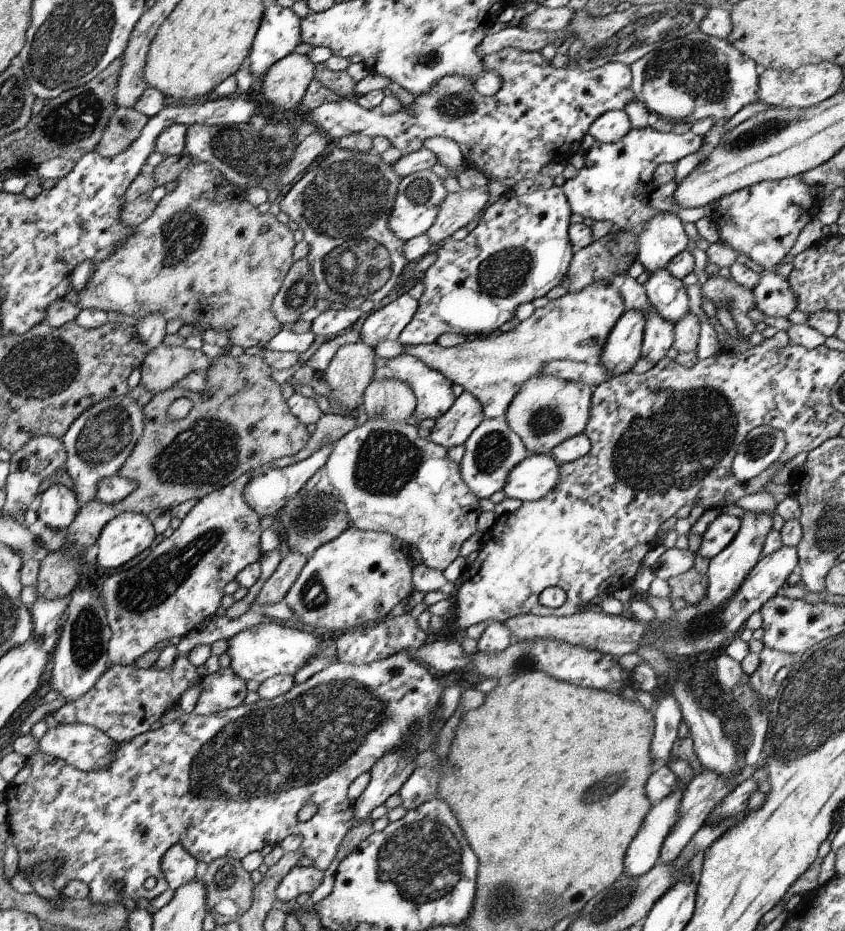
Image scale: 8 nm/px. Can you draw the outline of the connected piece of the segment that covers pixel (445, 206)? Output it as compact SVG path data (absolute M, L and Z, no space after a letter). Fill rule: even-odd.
M488 181L479 188L448 193L440 206L440 214L427 231L430 243L436 246L446 242L454 232L474 220L492 201Z

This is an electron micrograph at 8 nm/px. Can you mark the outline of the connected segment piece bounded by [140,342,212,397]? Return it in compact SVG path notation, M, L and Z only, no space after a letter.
M164 342L157 348L150 351L145 357L145 362L141 365L144 392L152 392L156 397L158 392L169 390L174 384L181 382L190 372L200 370L207 373L212 368L212 358L207 357L202 350L192 350L184 346L166 346Z

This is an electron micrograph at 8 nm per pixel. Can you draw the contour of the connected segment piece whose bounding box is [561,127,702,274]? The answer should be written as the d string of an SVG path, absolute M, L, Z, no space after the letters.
M651 127L630 128L630 132L618 142L604 143L595 140L591 148L585 152L586 162L584 162L578 175L572 180L566 180L561 190L564 192L573 214L579 214L584 219L590 218L595 221L612 221L616 230L634 232L638 238L636 261L642 264L647 273L654 274L656 270L667 269L670 260L676 254L687 249L690 242L680 218L650 206L649 196L657 188L653 183L654 170L662 164L676 165L682 158L696 153L700 146L702 146L702 137L696 136L691 131L684 134L674 134L673 132L656 132Z

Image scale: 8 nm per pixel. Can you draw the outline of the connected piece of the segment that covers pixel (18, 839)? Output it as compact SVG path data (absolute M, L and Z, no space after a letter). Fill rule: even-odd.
M404 652L394 654L389 658L384 658L371 664L362 664L361 666L335 661L330 666L326 666L324 670L316 672L306 682L295 685L286 694L278 696L273 700L261 699L259 702L252 704L243 703L241 706L236 706L229 710L220 710L220 712L210 714L210 716L198 716L195 713L180 713L173 723L165 724L158 728L158 730L149 729L146 733L132 738L128 742L116 743L114 760L108 766L100 768L100 770L90 770L90 772L77 770L72 764L66 763L64 759L49 756L38 750L38 752L34 752L32 756L28 756L25 759L22 770L9 783L5 791L5 803L9 808L6 822L11 829L11 834L14 836L13 844L16 846L18 856L20 857L17 874L20 874L26 879L28 878L26 872L32 872L32 866L38 868L48 858L50 860L58 860L62 864L60 864L58 874L54 878L55 890L62 893L62 890L71 881L80 880L89 887L90 893L88 898L90 902L104 904L104 906L110 906L112 908L112 904L124 905L123 899L125 898L134 900L145 898L150 900L169 890L169 882L164 874L164 858L165 854L174 845L180 844L197 862L204 862L208 865L210 862L223 857L230 857L241 862L254 851L261 851L265 846L274 847L280 845L286 838L296 834L302 836L302 849L309 853L310 858L314 861L315 868L318 868L320 871L326 871L331 867L334 858L336 858L338 848L344 836L346 836L348 830L354 825L354 814L351 807L353 804L346 798L348 786L362 772L370 772L388 752L398 750L402 746L410 746L410 748L416 750L414 752L414 771L406 780L406 783L402 784L402 788L397 793L402 799L402 807L410 811L418 808L418 806L422 806L424 802L438 798L438 782L440 782L442 774L446 772L446 766L452 768L453 765L450 761L449 754L446 754L444 758L436 757L435 747L438 746L439 733L431 729L435 720L439 718L438 714L441 711L440 699L445 684L442 685L440 685L433 671L429 670L423 664L418 664L416 660L412 660ZM309 803L317 805L317 813L308 822L299 822L298 812ZM116 882L124 882L124 888L122 890L116 890L114 888Z

